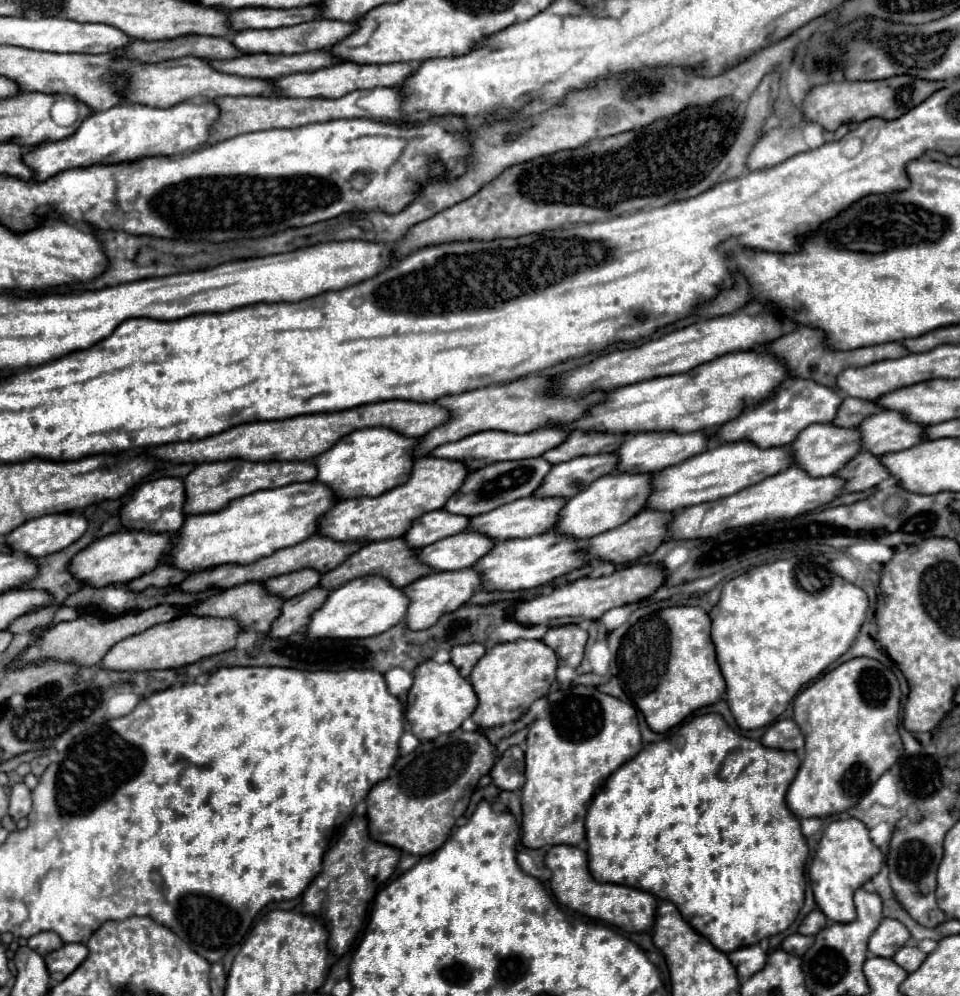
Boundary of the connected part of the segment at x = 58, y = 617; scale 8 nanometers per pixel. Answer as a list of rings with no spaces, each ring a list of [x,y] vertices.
[[[62,606],[57,610],[54,616],[53,625],[60,623],[62,621],[74,620],[78,617],[77,609],[73,607]]]

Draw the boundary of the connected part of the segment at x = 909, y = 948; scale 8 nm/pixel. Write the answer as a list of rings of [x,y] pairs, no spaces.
[[[905,945],[905,947],[901,947],[901,949],[893,955],[893,961],[895,961],[897,965],[901,965],[907,973],[913,973],[913,971],[923,963],[925,957],[927,957],[927,955],[925,955],[921,949],[917,949],[915,945]]]

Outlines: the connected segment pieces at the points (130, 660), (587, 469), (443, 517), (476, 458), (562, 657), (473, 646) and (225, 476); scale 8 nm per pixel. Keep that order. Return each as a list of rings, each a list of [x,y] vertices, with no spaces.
[[[183,615],[173,621],[155,625],[143,633],[127,637],[101,659],[99,667],[107,671],[153,671],[153,669],[179,669],[197,663],[205,657],[229,651],[235,647],[239,635],[239,623],[235,619],[211,619]]]
[[[591,455],[591,457],[577,457],[565,463],[557,463],[547,473],[547,479],[533,491],[533,497],[573,497],[585,487],[589,487],[595,479],[613,471],[617,457],[607,455]]]
[[[439,509],[439,511],[431,511],[431,513],[415,519],[415,523],[411,523],[411,527],[405,531],[403,539],[407,539],[407,543],[411,543],[411,547],[421,549],[439,539],[465,531],[467,525],[469,525],[469,517],[451,515],[451,513]]]
[[[537,429],[531,433],[515,435],[515,433],[505,433],[505,431],[481,431],[475,435],[469,435],[467,439],[459,439],[455,443],[445,443],[435,447],[429,455],[439,457],[439,459],[449,459],[449,461],[461,461],[467,469],[477,471],[483,469],[491,463],[499,461],[515,461],[515,459],[529,459],[529,457],[541,457],[547,449],[557,447],[561,441],[565,441],[569,433],[563,429]]]
[[[563,625],[563,627],[547,631],[547,635],[541,641],[555,651],[559,665],[577,667],[583,659],[583,649],[587,643],[587,631],[577,629],[575,625]]]
[[[469,643],[469,645],[457,645],[451,649],[451,663],[459,669],[463,677],[469,677],[471,669],[475,663],[485,655],[485,647],[479,643]]]
[[[229,459],[219,463],[203,463],[197,465],[185,479],[185,515],[197,513],[213,513],[221,511],[229,501],[261,491],[261,489],[277,489],[291,483],[311,481],[315,479],[315,467],[311,461],[269,461],[269,463],[253,463],[245,459]]]

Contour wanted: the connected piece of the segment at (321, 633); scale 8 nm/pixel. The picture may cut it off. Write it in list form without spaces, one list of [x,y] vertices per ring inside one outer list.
[[[379,575],[359,577],[343,587],[331,591],[325,603],[311,613],[307,623],[307,639],[363,639],[379,635],[393,625],[397,625],[407,611],[409,599],[403,595],[401,589],[393,587],[387,579]]]

